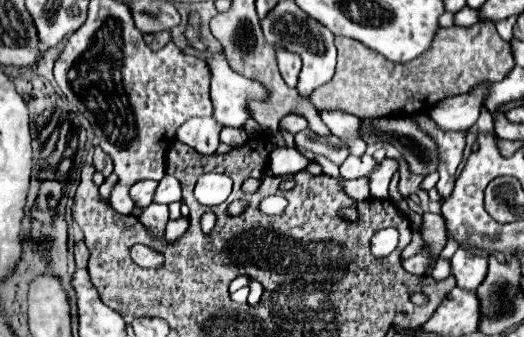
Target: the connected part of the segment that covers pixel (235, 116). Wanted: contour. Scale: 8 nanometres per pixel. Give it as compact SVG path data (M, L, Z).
M224 55L208 57L206 63L212 69L210 83L210 95L214 105L212 117L222 127L242 129L246 121L252 117L248 97L254 101L266 101L270 97L270 91L262 87L262 83L258 83L256 79L248 79L232 71Z

